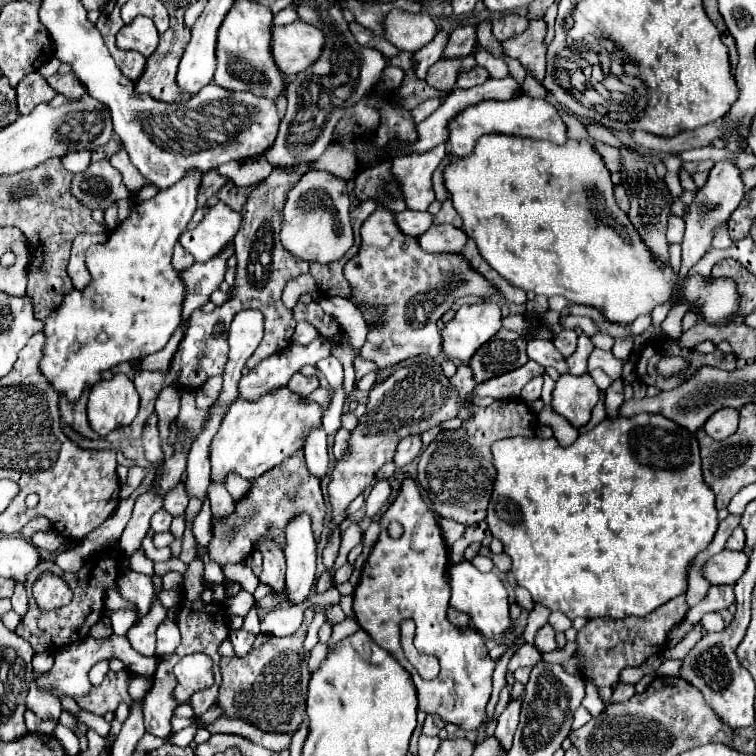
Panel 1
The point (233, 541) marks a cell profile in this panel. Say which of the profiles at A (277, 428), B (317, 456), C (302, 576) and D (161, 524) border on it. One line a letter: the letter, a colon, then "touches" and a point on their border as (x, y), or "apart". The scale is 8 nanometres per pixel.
A: touches (277, 464)
B: touches (307, 468)
C: touches (310, 526)
D: apart

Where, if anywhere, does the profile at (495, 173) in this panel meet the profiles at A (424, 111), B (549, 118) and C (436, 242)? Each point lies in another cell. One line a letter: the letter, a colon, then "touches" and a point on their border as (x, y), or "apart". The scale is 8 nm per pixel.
A: apart
B: touches (513, 136)
C: touches (465, 232)

